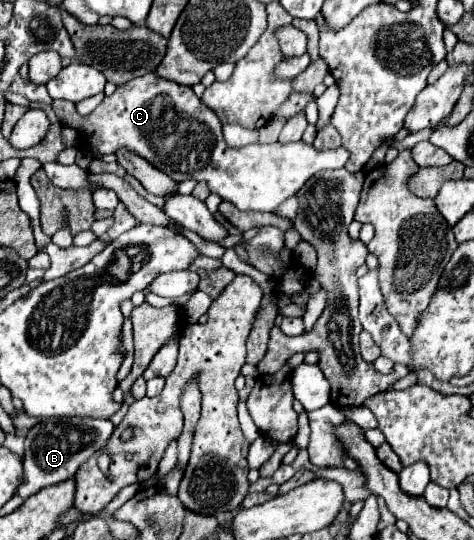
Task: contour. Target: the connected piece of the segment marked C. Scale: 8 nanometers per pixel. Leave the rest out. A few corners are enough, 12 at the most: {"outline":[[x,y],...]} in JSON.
{"outline":[[154,73],[88,117],[52,101],[84,149],[128,147],[176,183],[274,211],[344,147],[232,149],[190,87]]}

